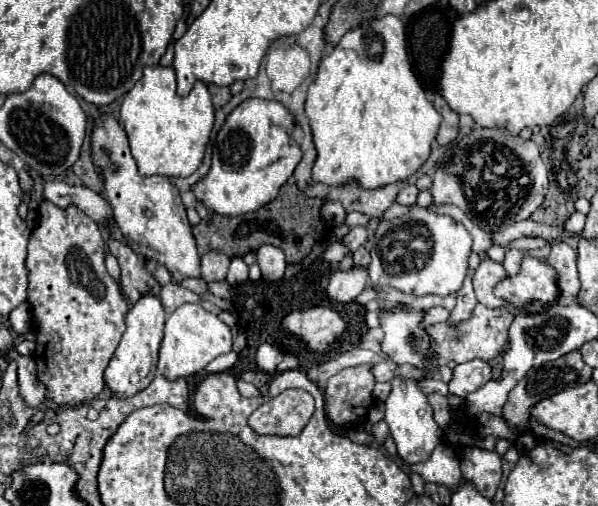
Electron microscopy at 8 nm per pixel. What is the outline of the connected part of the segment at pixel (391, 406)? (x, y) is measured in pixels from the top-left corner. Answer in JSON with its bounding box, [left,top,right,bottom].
[384,377,442,465]

